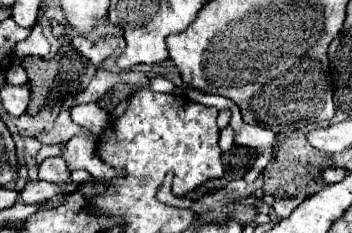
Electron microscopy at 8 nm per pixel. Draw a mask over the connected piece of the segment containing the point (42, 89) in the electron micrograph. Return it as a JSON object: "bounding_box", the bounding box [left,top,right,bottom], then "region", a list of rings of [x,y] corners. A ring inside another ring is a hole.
{"bounding_box":[22,44,90,114],"region":[[[64,44],[58,52],[56,52],[56,56],[54,58],[50,58],[50,60],[44,60],[44,58],[36,58],[36,56],[30,56],[30,58],[26,58],[24,62],[22,62],[22,66],[24,66],[24,70],[28,72],[28,80],[30,80],[30,84],[32,84],[32,88],[30,88],[30,104],[28,104],[28,114],[38,114],[38,110],[40,110],[40,106],[44,106],[44,104],[52,104],[54,100],[58,100],[58,98],[68,98],[68,96],[72,96],[76,90],[78,90],[78,78],[80,78],[80,74],[86,70],[86,66],[88,66],[90,62],[72,46],[72,44]]]}

